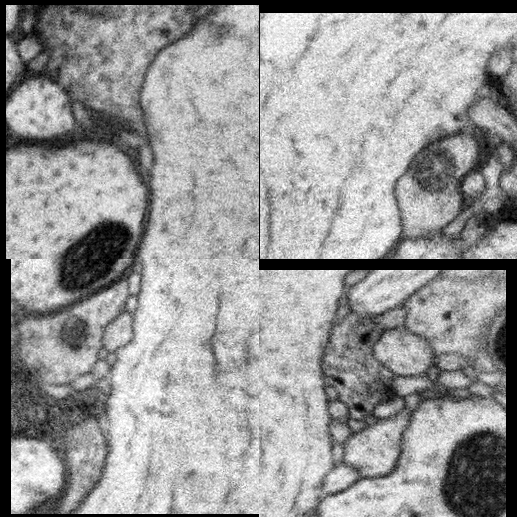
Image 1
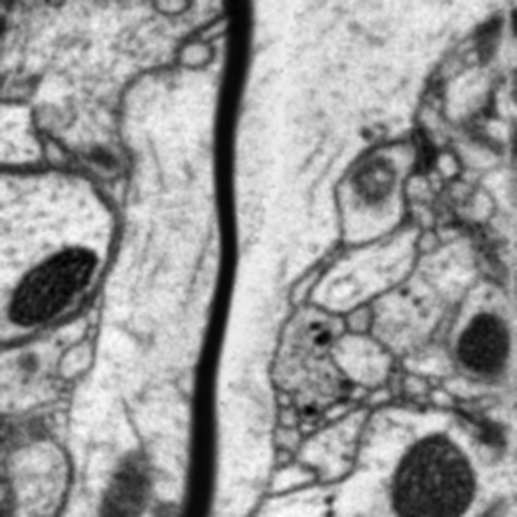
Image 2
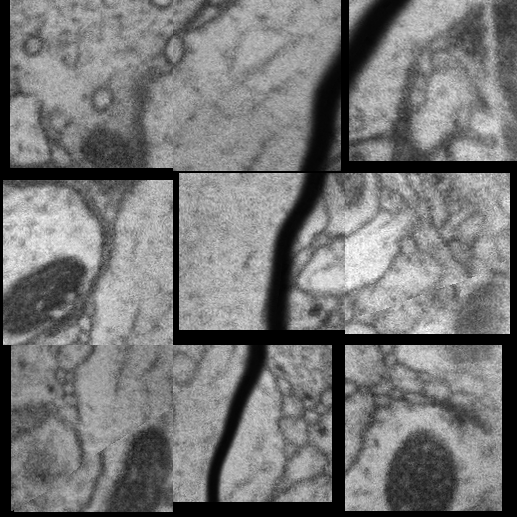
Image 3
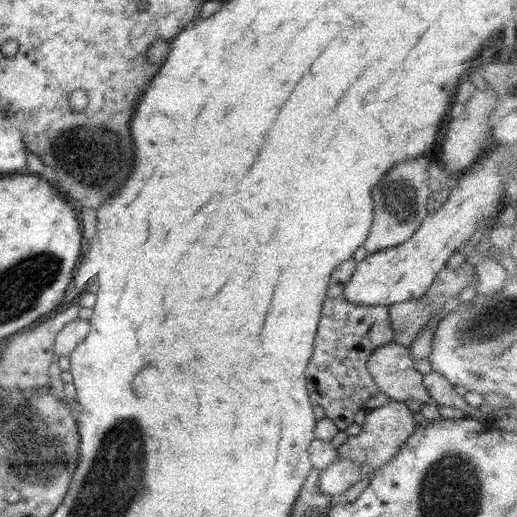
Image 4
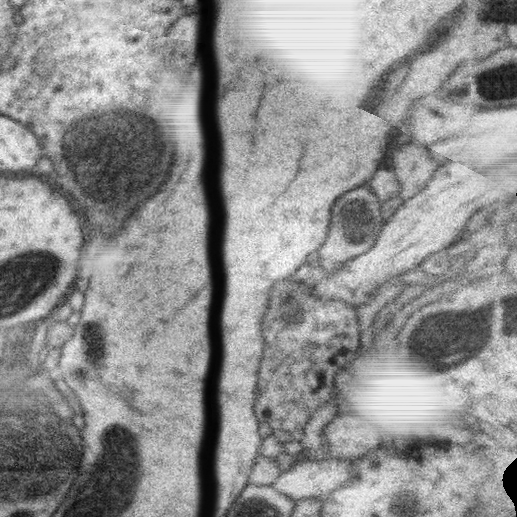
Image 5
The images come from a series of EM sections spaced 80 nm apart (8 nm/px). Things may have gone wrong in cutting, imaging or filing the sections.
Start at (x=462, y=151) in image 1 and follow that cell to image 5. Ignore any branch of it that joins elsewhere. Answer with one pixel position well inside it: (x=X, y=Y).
(x=355, y=224)

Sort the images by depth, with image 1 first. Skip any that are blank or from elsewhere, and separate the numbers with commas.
1, 2, 3, 4, 5

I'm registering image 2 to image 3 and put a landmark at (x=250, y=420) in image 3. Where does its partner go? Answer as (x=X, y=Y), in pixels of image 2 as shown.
(x=241, y=434)

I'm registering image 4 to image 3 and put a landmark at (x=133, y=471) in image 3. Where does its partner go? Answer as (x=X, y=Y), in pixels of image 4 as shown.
(x=105, y=468)

